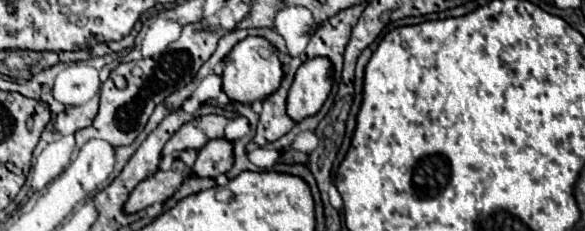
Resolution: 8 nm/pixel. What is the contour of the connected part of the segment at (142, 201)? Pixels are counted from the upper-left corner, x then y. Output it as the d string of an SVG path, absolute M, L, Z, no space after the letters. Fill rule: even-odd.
M158 171L152 177L138 183L138 187L130 193L130 199L124 205L126 213L136 213L146 209L152 203L164 203L168 197L176 193L176 189L182 185L184 173L182 171Z

